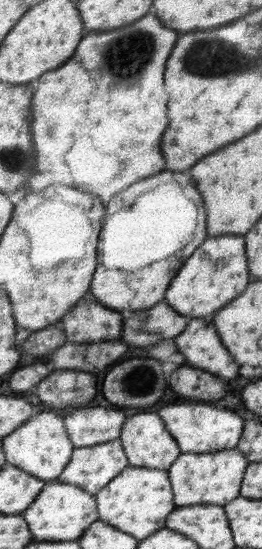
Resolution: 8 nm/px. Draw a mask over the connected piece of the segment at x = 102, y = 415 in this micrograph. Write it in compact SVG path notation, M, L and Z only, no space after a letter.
M100 406L74 409L64 418L75 448L96 446L119 439L125 420L121 411Z

